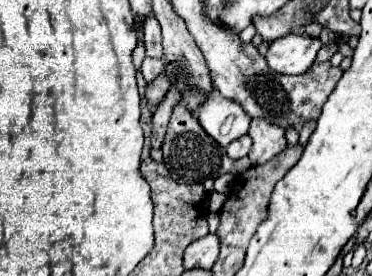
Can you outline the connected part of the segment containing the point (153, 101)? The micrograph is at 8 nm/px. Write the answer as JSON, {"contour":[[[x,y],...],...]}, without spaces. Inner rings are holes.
{"contour":[[[163,72],[163,74],[159,74],[157,78],[155,78],[155,82],[151,82],[149,86],[147,86],[147,92],[145,92],[145,96],[147,96],[147,100],[149,100],[149,106],[157,106],[159,102],[161,102],[161,98],[167,94],[167,90],[169,90],[169,78],[167,78],[167,74]]]}

